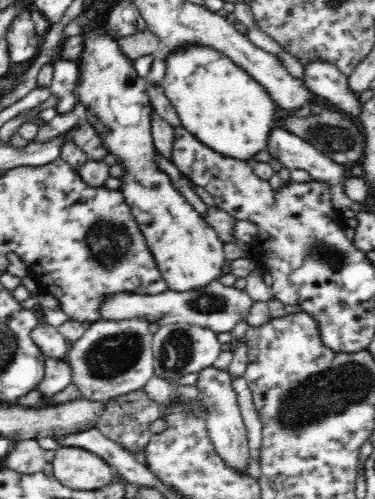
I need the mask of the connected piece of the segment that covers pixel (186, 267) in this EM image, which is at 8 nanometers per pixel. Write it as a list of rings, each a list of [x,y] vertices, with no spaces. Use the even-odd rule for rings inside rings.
[[[96,16],[90,20],[90,24],[89,31],[81,34],[84,37],[84,50],[82,50],[82,56],[78,58],[77,64],[78,66],[81,64],[83,67],[78,68],[79,85],[76,93],[86,107],[87,122],[98,131],[98,136],[104,141],[104,147],[108,147],[108,154],[117,156],[118,164],[121,164],[127,172],[123,177],[120,177],[122,179],[120,191],[122,191],[128,207],[132,209],[132,215],[145,237],[147,246],[152,252],[168,289],[175,292],[189,292],[205,288],[213,281],[220,281],[222,274],[224,274],[222,269],[225,263],[223,250],[225,244],[216,235],[216,230],[208,225],[203,216],[198,214],[180,195],[168,175],[154,163],[156,148],[151,135],[151,112],[154,110],[147,93],[149,82],[146,83],[138,76],[134,69],[134,60],[124,56],[117,38],[105,34],[105,30],[103,30],[104,18]]]

